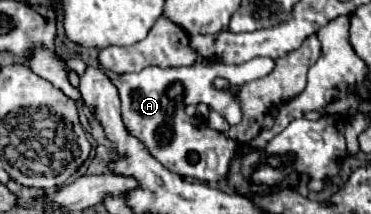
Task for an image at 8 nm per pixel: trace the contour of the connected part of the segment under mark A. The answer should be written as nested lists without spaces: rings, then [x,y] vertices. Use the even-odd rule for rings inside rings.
[[[253,58],[239,66],[225,66],[217,60],[197,60],[185,68],[159,68],[147,66],[137,74],[121,74],[111,82],[119,90],[121,114],[127,130],[137,136],[147,150],[171,172],[193,178],[201,182],[217,182],[227,176],[231,158],[235,156],[237,142],[221,132],[215,132],[201,118],[191,118],[183,110],[187,104],[207,104],[217,110],[229,124],[241,122],[241,106],[235,94],[239,86],[267,76],[275,68],[271,58]],[[215,78],[229,80],[227,90],[217,90],[213,86]]]

